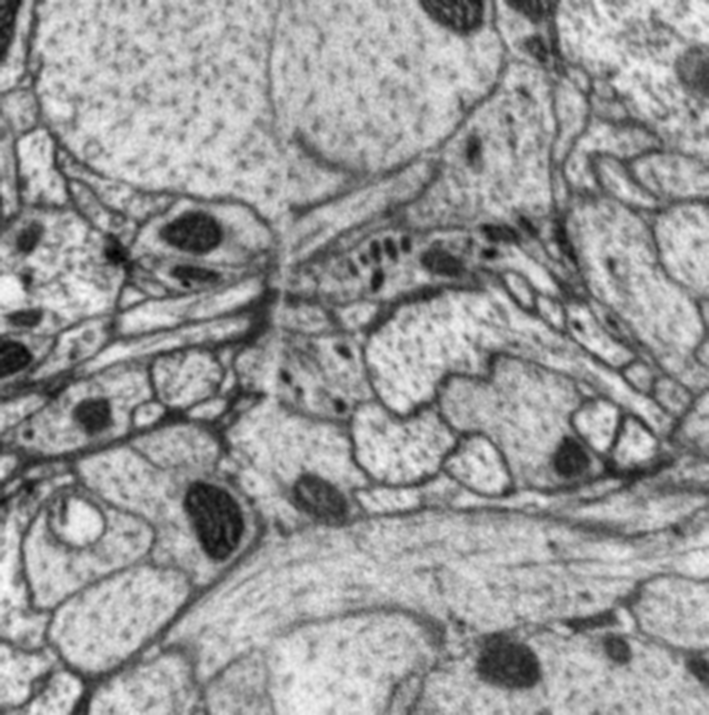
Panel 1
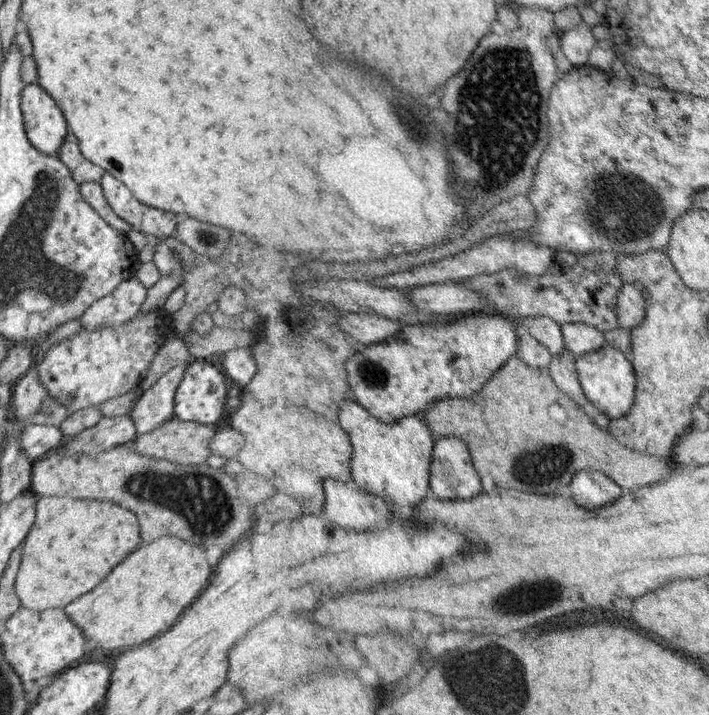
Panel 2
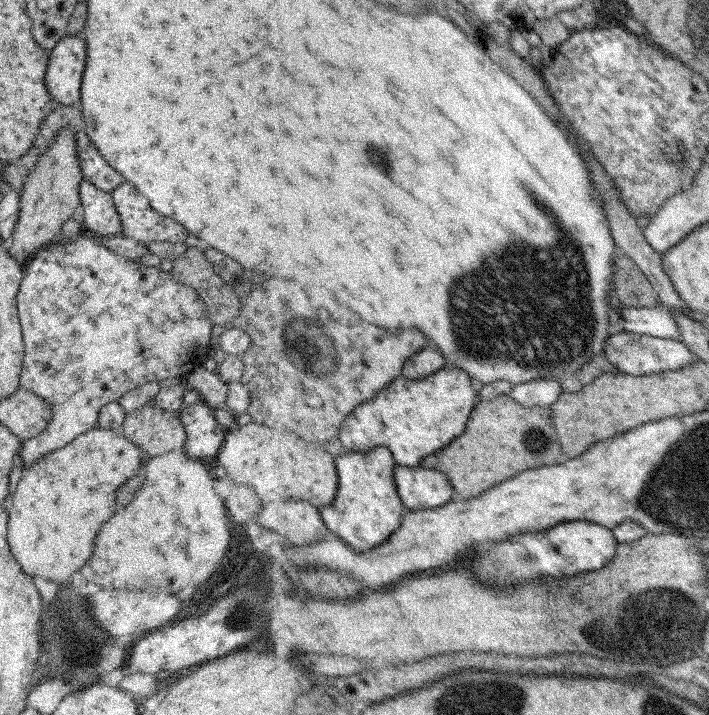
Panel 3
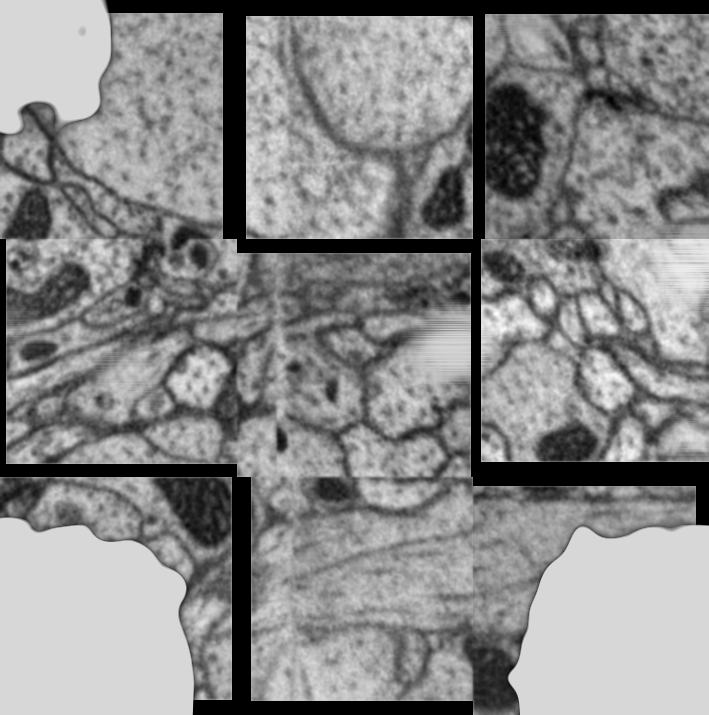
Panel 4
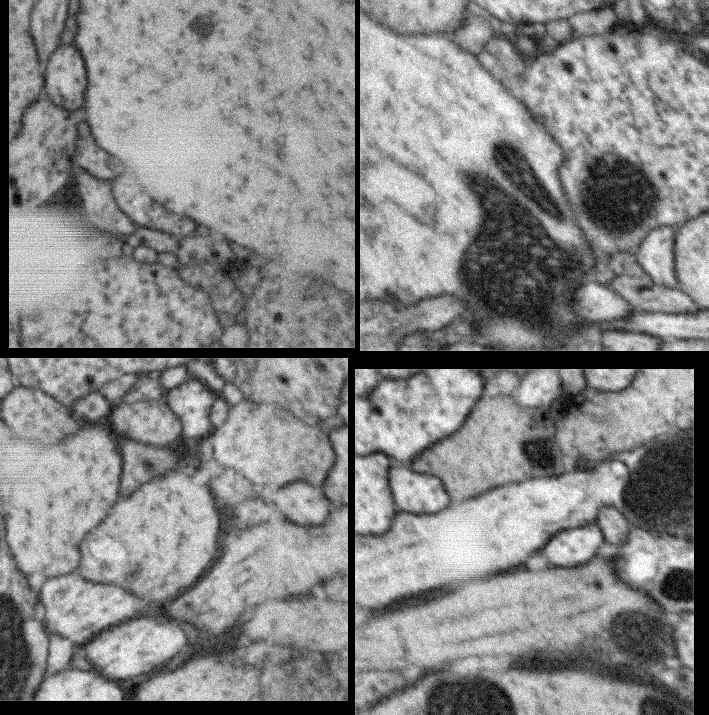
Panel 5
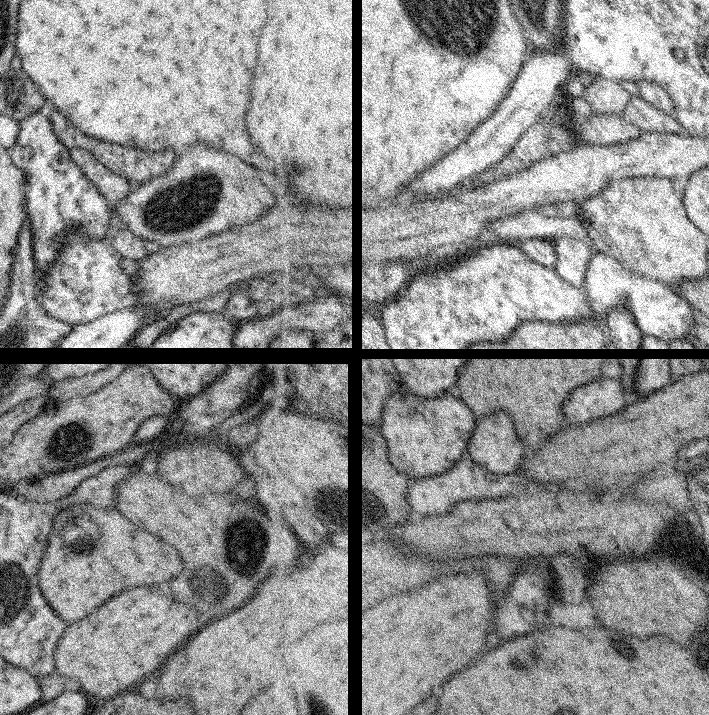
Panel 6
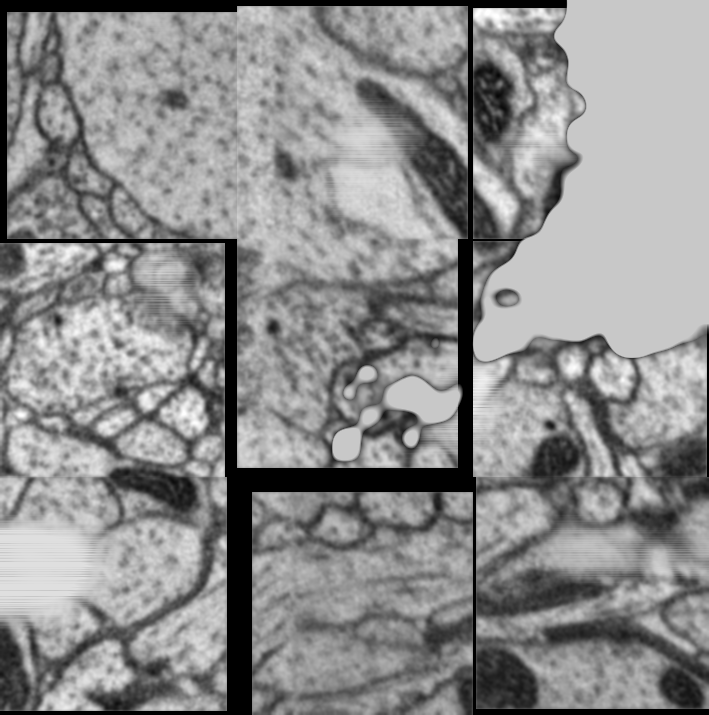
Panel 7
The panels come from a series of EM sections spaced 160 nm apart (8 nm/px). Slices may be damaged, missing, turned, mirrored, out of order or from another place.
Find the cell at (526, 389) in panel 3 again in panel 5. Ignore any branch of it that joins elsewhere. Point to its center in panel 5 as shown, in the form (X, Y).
(544, 387)

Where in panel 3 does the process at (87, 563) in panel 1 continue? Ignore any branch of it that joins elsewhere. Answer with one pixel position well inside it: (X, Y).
(59, 505)

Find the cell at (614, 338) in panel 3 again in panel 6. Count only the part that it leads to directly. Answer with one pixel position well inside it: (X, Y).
(603, 398)

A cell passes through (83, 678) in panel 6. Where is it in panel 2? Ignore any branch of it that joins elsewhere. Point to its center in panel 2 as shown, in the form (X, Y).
(141, 598)

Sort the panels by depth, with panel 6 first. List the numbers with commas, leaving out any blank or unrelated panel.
6, 1, 4, 2, 7, 5, 3

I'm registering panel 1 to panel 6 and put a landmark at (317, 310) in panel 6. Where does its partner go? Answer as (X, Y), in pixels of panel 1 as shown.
(311, 324)

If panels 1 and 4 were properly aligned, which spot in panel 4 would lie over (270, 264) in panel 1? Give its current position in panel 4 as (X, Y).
(262, 268)

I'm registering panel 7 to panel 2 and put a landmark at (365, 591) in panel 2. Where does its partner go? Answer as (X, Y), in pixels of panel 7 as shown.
(377, 603)

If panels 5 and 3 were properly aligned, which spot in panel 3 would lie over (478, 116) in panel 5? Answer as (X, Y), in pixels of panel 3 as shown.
(473, 123)

